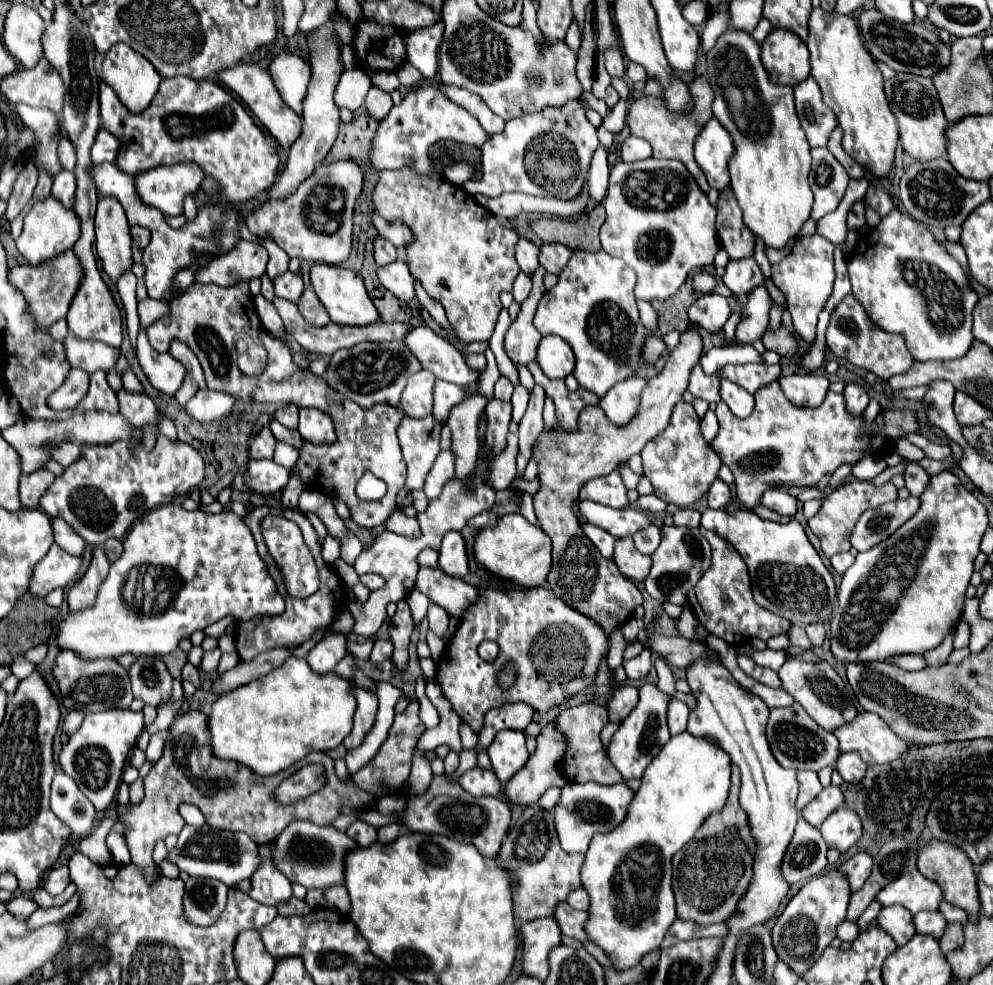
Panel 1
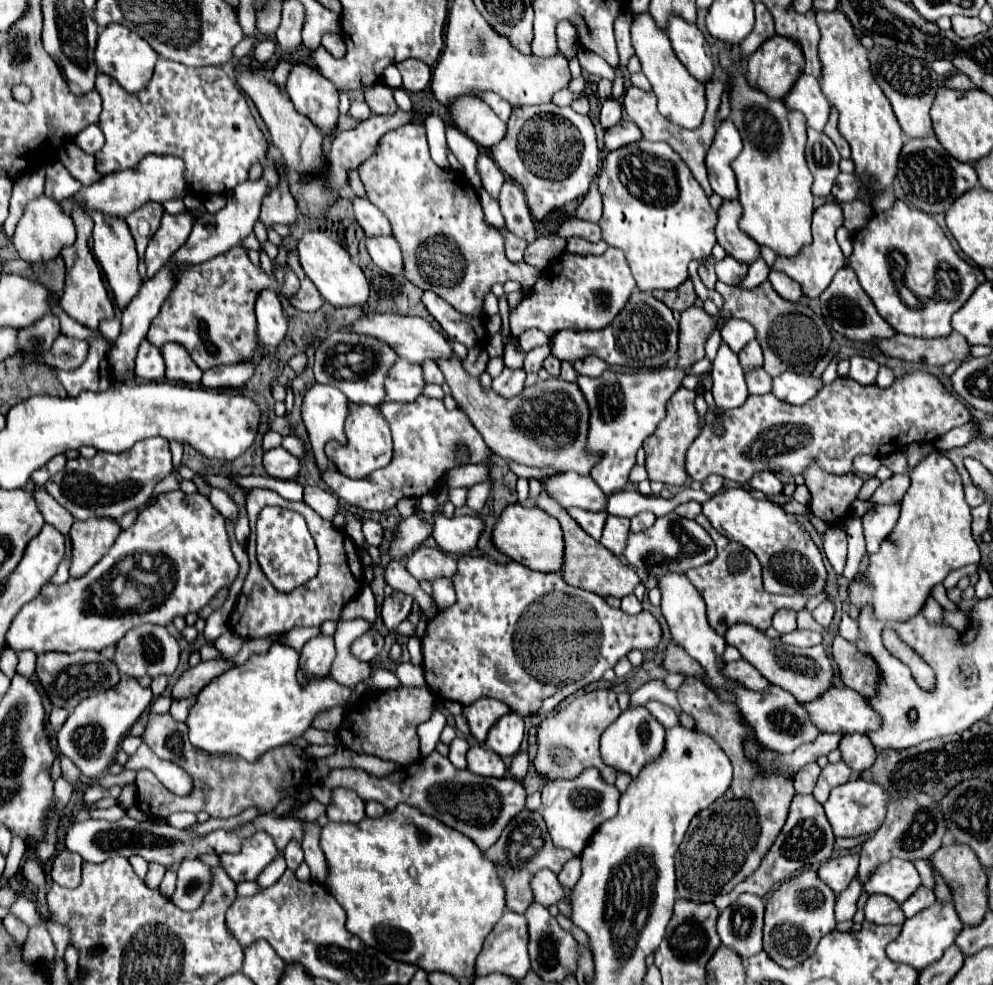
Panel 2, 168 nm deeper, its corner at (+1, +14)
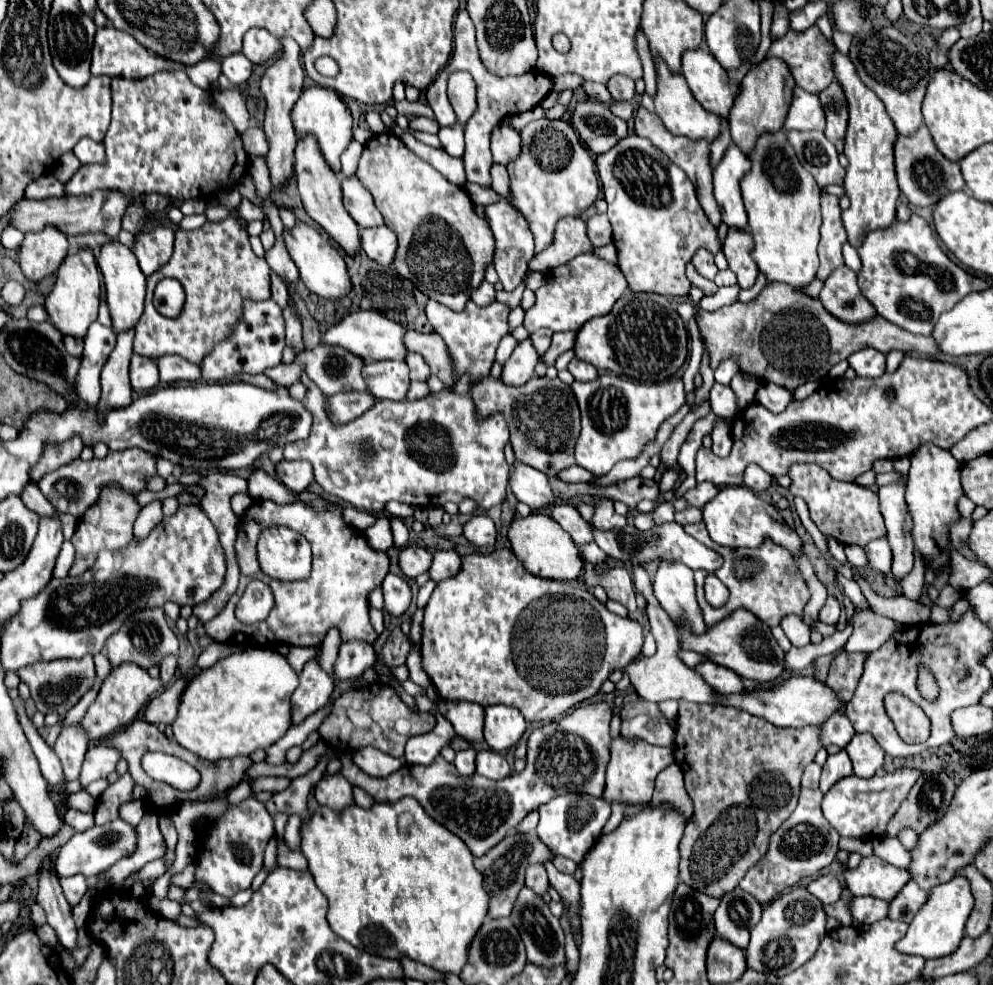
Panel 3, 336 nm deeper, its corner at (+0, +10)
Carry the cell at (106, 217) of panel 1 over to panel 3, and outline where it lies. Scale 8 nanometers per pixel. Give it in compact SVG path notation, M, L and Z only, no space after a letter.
M119 240L105 242L99 250L97 264L99 264L99 270L103 272L103 282L107 290L107 306L113 318L113 330L121 332L125 328L135 326L143 314L143 300L145 300L145 290L147 290L145 276L139 270L135 254L131 252L131 248L123 246Z

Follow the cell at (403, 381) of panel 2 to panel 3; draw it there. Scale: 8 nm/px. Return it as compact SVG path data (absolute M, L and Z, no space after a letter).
M403 360L369 362L363 368L363 378L367 388L375 398L385 400L405 400L411 380L407 378L407 364Z

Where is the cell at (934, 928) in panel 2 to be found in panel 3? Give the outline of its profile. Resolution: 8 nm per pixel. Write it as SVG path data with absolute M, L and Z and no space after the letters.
M955 876L951 882L931 888L929 900L915 914L915 918L909 924L907 934L895 944L895 948L903 954L921 956L925 960L943 958L947 954L953 954L961 938L965 936L965 922L967 922L971 908L973 908L973 896L969 890L969 882L963 876Z

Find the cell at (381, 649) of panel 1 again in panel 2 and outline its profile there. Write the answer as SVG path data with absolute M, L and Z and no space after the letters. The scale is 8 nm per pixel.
M370 628L368 632L364 632L360 638L356 638L356 640L352 642L350 650L352 650L352 654L354 654L358 660L370 662L370 660L374 660L374 658L380 654L382 646L384 646L384 638L382 638L374 628Z

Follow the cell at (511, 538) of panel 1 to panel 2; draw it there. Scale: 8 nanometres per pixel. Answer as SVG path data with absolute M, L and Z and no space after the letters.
M510 504L500 516L492 532L492 540L502 554L510 556L512 560L516 560L518 564L530 570L538 570L538 572L560 572L562 570L564 538L562 538L560 524L556 518L546 514L538 506L528 508L522 504Z

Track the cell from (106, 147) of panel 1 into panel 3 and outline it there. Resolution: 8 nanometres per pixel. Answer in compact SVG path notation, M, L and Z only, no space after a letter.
M81 138L79 144L73 148L75 156L81 160L81 164L93 164L105 160L105 150L101 142L95 142L91 138Z

